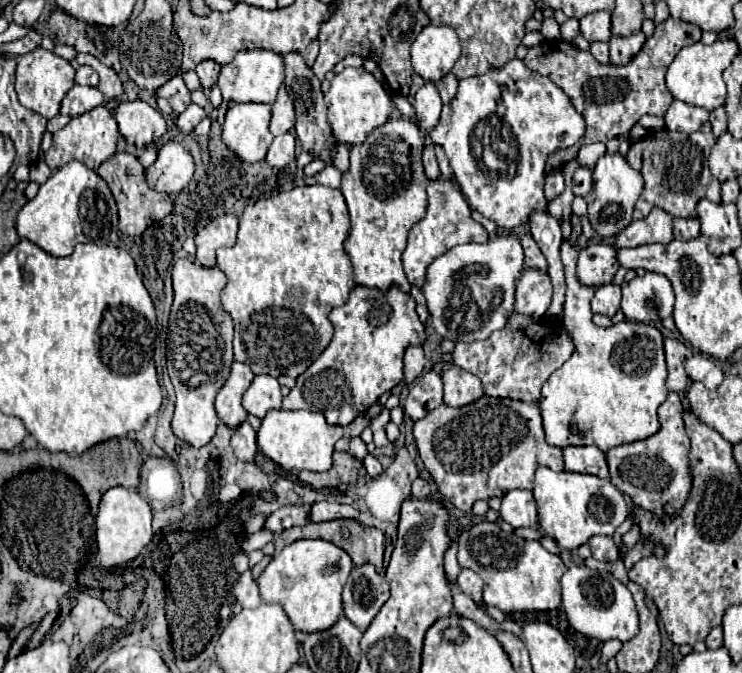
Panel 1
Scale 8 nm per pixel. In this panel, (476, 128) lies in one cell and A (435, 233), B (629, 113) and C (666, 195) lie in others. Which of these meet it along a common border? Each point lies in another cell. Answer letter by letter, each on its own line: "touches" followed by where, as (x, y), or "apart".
A: touches (462, 193)
B: touches (571, 105)
C: apart

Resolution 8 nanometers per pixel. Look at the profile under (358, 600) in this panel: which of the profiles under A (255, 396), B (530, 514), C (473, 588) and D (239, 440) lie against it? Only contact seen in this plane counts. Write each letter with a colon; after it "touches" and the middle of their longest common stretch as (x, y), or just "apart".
A: apart
B: apart
C: apart
D: apart

